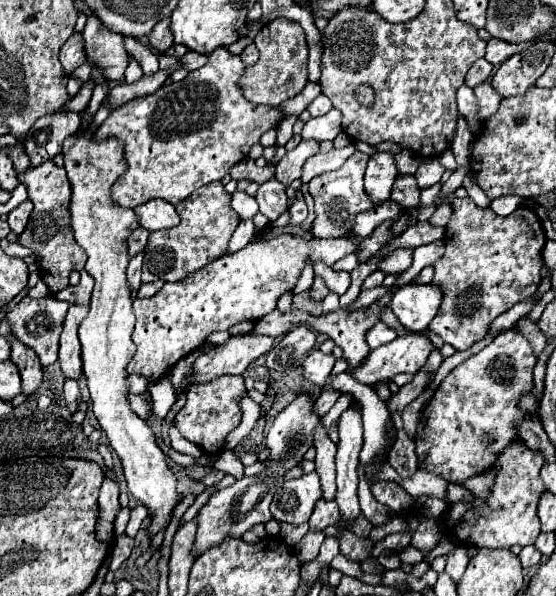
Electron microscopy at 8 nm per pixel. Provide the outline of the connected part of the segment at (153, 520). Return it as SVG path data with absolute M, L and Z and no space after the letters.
M80 126L80 132L70 136L64 144L64 168L68 172L68 180L72 184L72 202L70 202L70 218L76 242L86 252L86 272L94 278L94 290L90 300L90 312L80 324L80 344L82 344L82 362L84 376L88 380L92 410L106 432L110 446L122 460L124 476L130 494L140 500L148 508L150 524L146 528L148 538L166 530L174 508L178 504L176 492L176 476L166 466L166 456L158 448L154 440L154 432L150 426L130 410L126 400L128 384L126 384L126 364L134 354L132 328L134 328L134 312L130 300L130 288L126 284L126 266L130 262L126 240L136 230L138 218L134 210L118 208L112 204L110 186L118 176L126 170L126 162L122 160L122 144L116 138L104 142L92 142L92 136L82 136L86 126Z

